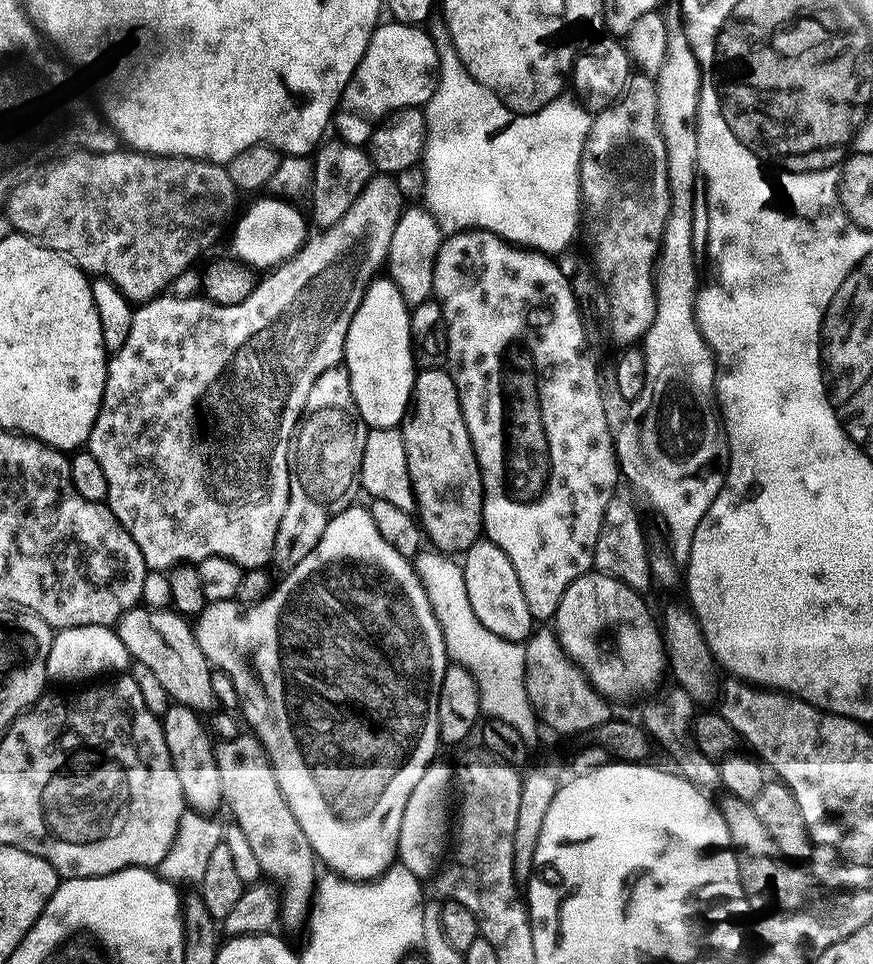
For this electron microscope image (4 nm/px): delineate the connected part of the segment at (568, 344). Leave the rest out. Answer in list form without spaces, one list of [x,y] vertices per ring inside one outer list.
[[[464,224],[460,228],[455,228],[453,232],[443,233],[443,235],[441,235],[433,245],[433,256],[431,258],[431,266],[429,268],[427,303],[436,308],[442,318],[442,322],[445,326],[447,326],[448,333],[446,334],[446,354],[448,355],[448,363],[446,365],[446,371],[448,376],[452,379],[452,385],[458,394],[458,398],[460,399],[462,414],[466,418],[466,426],[468,427],[468,433],[470,434],[470,442],[474,446],[474,454],[476,455],[476,461],[480,464],[480,473],[484,479],[484,489],[488,495],[487,539],[494,541],[502,550],[502,554],[506,554],[506,558],[510,562],[510,566],[518,578],[518,586],[522,590],[522,598],[526,598],[526,610],[530,610],[533,625],[540,626],[540,624],[548,624],[548,626],[552,626],[555,625],[556,622],[558,606],[562,606],[562,598],[566,598],[566,594],[570,594],[570,590],[579,582],[579,580],[584,580],[586,577],[593,575],[594,569],[596,568],[598,538],[602,534],[602,518],[606,518],[606,505],[610,502],[610,498],[617,495],[618,492],[618,488],[616,488],[616,436],[612,433],[612,416],[608,413],[610,401],[606,395],[606,384],[605,381],[600,381],[600,374],[596,370],[596,364],[598,368],[598,356],[594,351],[593,341],[592,344],[588,341],[588,328],[584,325],[583,314],[580,313],[580,307],[582,307],[582,304],[577,297],[575,288],[572,287],[572,281],[568,279],[568,273],[565,265],[563,263],[558,264],[551,257],[553,255],[545,252],[543,249],[535,248],[533,245],[529,244],[521,244],[516,240],[509,240],[510,242],[506,240],[509,239],[506,239],[500,234],[493,234],[493,231],[489,227],[475,224]]]

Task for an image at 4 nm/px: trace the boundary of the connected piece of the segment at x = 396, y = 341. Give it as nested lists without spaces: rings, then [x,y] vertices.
[[[380,290],[368,296],[356,315],[352,327],[352,337],[348,340],[346,359],[348,361],[348,385],[352,391],[354,402],[362,414],[365,424],[369,426],[392,426],[400,419],[408,401],[408,391],[412,385],[414,369],[408,361],[405,317],[401,315],[399,307],[387,291]]]

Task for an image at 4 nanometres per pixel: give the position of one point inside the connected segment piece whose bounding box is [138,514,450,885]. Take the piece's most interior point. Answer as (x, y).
(336, 677)

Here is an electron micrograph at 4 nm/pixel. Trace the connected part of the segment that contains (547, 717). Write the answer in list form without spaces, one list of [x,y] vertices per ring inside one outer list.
[[[555,643],[541,648],[533,647],[528,657],[528,686],[530,702],[545,729],[553,728],[556,734],[595,730],[614,718],[613,709],[598,699],[586,686],[584,679],[562,658]]]

